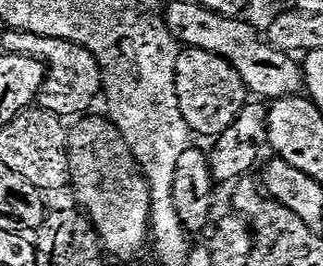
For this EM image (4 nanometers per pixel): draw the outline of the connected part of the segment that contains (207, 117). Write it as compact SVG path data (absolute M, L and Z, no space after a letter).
M187 47L175 61L175 94L188 130L192 134L204 133L211 139L233 123L248 100L249 90L238 71L224 57Z

